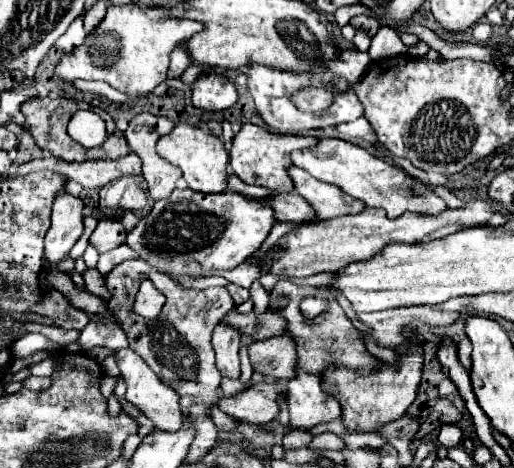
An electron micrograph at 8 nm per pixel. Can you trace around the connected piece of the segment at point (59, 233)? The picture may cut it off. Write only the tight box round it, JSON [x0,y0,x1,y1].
[45,193,85,263]

